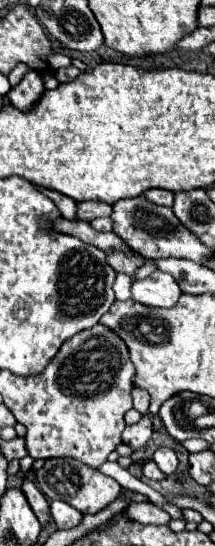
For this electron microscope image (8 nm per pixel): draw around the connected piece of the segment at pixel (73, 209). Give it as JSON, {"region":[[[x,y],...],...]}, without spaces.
{"region":[[[41,189],[49,199],[53,199],[53,203],[59,207],[61,215],[65,219],[75,219],[77,221],[77,203],[73,199],[69,199],[67,195],[61,195],[57,191],[51,191],[51,189]]]}

